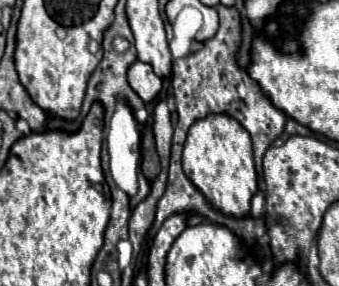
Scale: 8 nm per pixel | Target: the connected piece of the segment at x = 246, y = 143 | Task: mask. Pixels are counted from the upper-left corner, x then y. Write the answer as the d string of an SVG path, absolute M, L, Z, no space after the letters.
M209 115L189 129L183 149L183 171L213 209L235 219L249 215L251 199L257 193L253 147L249 133L233 117Z

